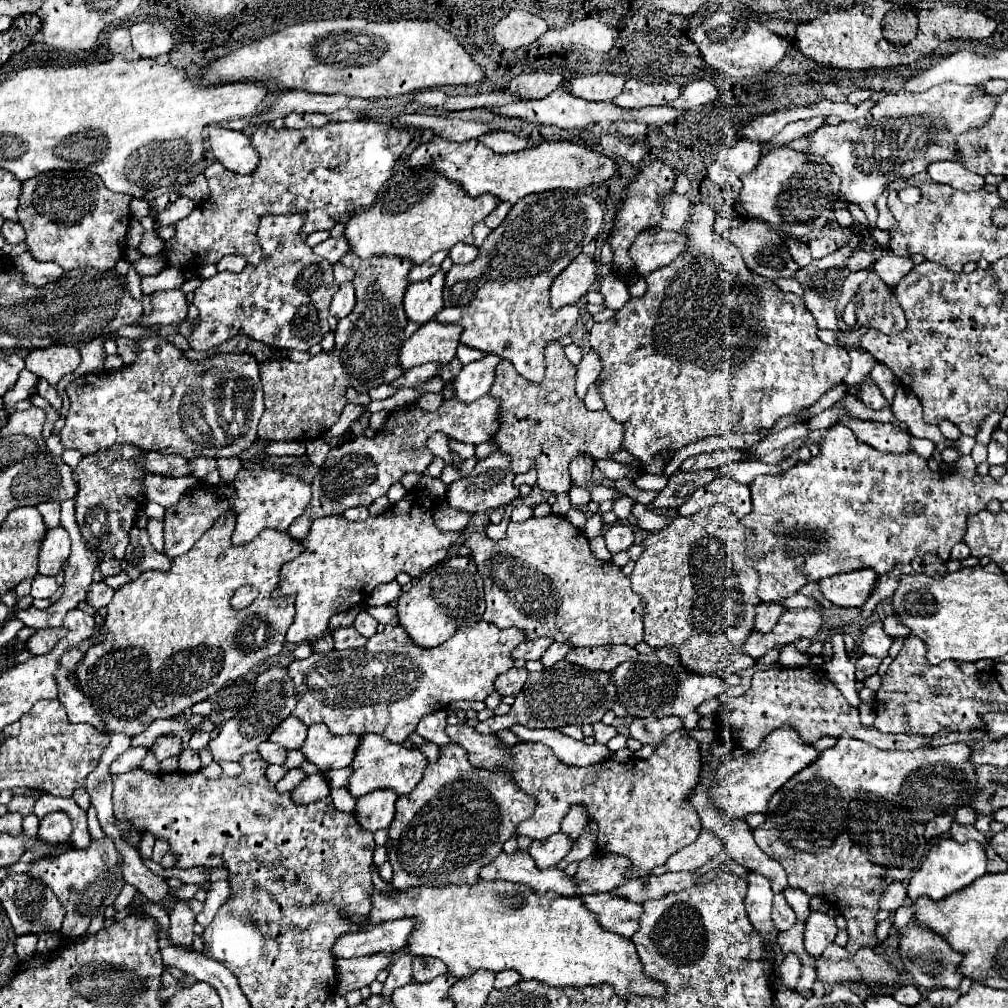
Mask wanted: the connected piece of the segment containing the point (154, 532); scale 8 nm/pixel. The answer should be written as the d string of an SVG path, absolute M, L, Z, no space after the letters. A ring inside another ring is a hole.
M149 519L147 531L151 535L151 543L155 543L155 549L163 549L163 521L161 519Z

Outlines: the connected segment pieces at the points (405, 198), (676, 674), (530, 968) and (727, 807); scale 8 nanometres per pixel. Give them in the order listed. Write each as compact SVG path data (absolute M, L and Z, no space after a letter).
M399 165L393 177L387 181L385 191L379 193L379 201L363 213L355 213L345 223L345 237L351 243L351 251L367 259L371 255L397 255L413 263L425 263L433 253L441 249L451 249L457 243L473 243L471 229L475 223L483 221L501 199L483 193L479 197L469 197L461 185L443 177L439 171L429 169L427 175L419 175L407 165Z
M675 647L655 649L649 655L625 661L615 669L615 683L619 689L619 703L629 711L631 717L667 717L675 715L683 721L685 729L697 729L697 707L727 691L721 677L713 675L691 675L679 661Z
M477 881L473 885L439 885L439 887L411 887L407 891L399 891L395 889L393 885L389 885L389 891L383 893L379 889L373 889L371 893L371 913L369 917L357 917L353 913L347 913L347 917L353 921L353 923L361 923L361 925L377 925L377 923L383 923L383 921L389 921L389 919L401 919L401 917L413 917L417 919L409 939L407 939L407 949L409 953L415 957L417 955L423 955L423 957L437 957L441 959L449 973L455 975L455 977L467 977L479 969L485 969L485 971L493 971L493 973L499 973L499 971L505 971L505 969L515 969L521 973L523 979L537 979L541 983L547 983L547 985L553 985L553 987L583 987L583 985L599 985L599 983L609 983L615 987L615 993L621 993L621 997L629 997L629 995L653 995L653 997L661 997L663 995L663 985L657 985L657 981L651 981L649 977L641 977L641 961L639 961L639 955L635 951L635 945L631 939L625 939L617 933L611 933L607 929L603 929L597 921L595 921L595 915L583 905L583 901L579 897L565 897L565 895L559 895L559 893L553 893L553 891L547 891L545 895L537 895L535 891L531 891L531 887L527 885L517 885L517 883L511 883L511 881Z
M783 725L763 739L763 743L747 755L735 757L717 769L715 785L711 787L711 801L725 813L735 817L747 817L749 813L765 813L771 795L785 785L787 779L811 765L819 757L819 751L803 741L795 727Z

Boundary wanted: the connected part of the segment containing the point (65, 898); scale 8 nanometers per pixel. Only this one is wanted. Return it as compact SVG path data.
M111 837L91 841L87 849L69 849L59 857L43 859L41 863L33 865L29 875L41 877L53 889L59 903L67 909L63 929L61 929L63 937L67 939L85 935L91 919L97 915L103 915L107 905L111 905L111 901L117 899L117 895L125 885L125 879L121 873L121 855L115 849L115 843Z

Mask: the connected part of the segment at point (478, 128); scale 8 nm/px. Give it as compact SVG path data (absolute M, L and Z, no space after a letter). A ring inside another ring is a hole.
M401 115L397 117L399 125L407 125L407 127L417 127L417 129L433 129L439 137L447 139L447 141L469 141L469 139L477 139L485 133L491 133L493 129L487 123L481 121L463 121L463 119L455 119L455 117L447 117L447 115Z

